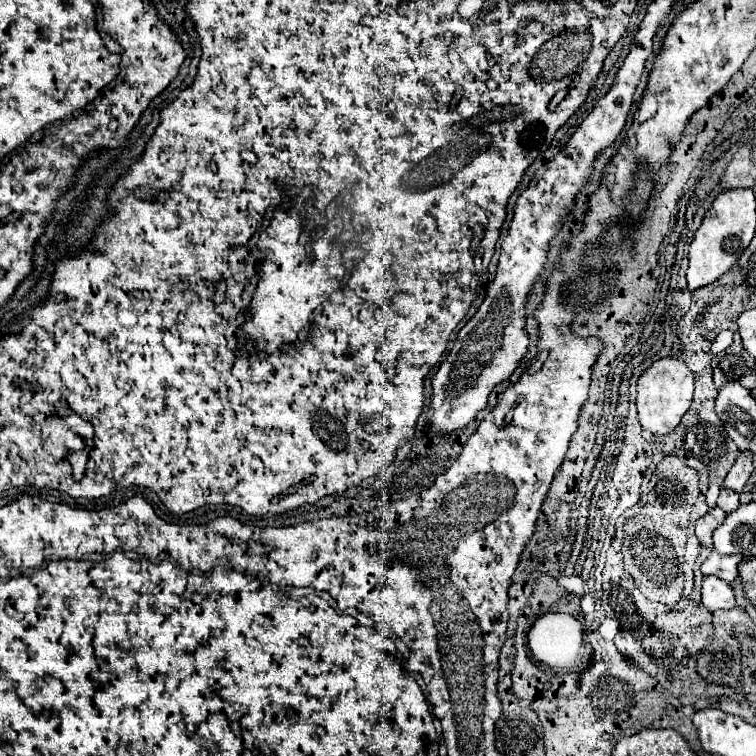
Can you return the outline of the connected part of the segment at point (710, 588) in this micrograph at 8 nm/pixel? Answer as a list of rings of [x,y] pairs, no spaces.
[[[715,575],[703,577],[703,605],[713,613],[715,609],[735,607],[735,591],[729,583]]]

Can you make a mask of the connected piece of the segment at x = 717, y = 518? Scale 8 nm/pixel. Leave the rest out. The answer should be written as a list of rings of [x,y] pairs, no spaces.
[[[715,507],[715,509],[711,509],[707,515],[703,515],[703,517],[697,521],[695,535],[697,535],[697,539],[699,539],[699,543],[701,543],[703,547],[713,549],[711,533],[723,523],[723,519],[725,519],[725,513],[723,513],[719,507]]]

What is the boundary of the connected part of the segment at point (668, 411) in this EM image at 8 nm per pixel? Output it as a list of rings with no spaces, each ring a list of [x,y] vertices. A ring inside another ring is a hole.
[[[663,357],[655,361],[649,369],[643,371],[643,375],[637,381],[637,413],[639,413],[639,423],[643,429],[657,433],[657,435],[667,435],[671,433],[687,413],[693,401],[693,373],[691,369],[673,357]]]

